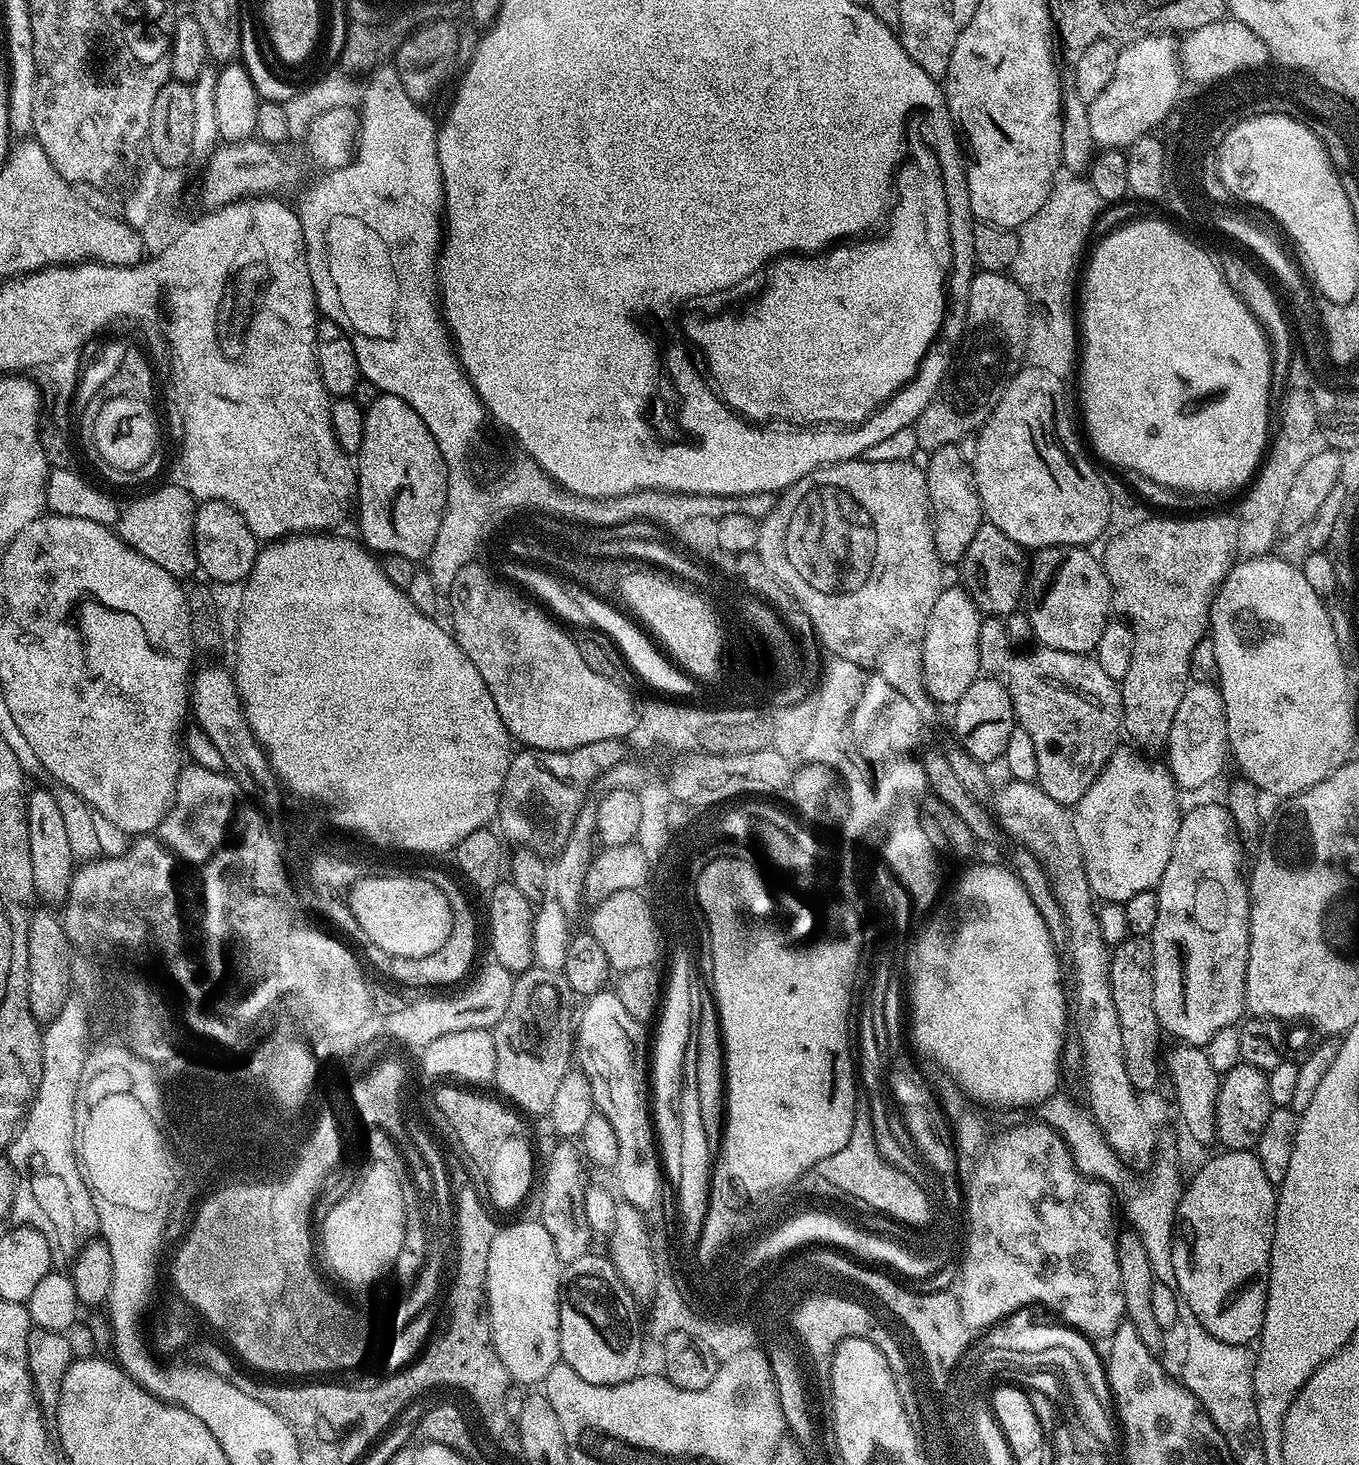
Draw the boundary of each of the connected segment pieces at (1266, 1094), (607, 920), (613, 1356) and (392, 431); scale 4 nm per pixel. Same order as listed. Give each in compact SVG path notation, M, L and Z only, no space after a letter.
M1243 1062L1234 1066L1220 1078L1216 1099L1216 1140L1224 1143L1223 1147L1230 1152L1255 1149L1262 1138L1262 1130L1266 1130L1273 1107L1266 1073Z
M618 890L610 898L599 901L592 912L590 931L602 945L613 973L629 972L639 968L651 968L655 965L653 956L656 953L656 931L653 931L651 916L644 908L643 899L633 890Z
M589 1254L567 1265L560 1293L560 1354L586 1382L621 1384L641 1371L644 1336L640 1333L637 1297L619 1277L607 1255Z
M382 394L365 411L364 433L362 434L362 446L358 453L358 467L356 470L356 496L358 497L358 508L360 504L360 533L358 533L358 536L369 552L383 554L384 556L401 555L403 558L413 562L423 561L432 553L435 539L438 538L439 528L442 526L442 514L446 510L447 470L434 434L430 434L426 422L422 422L419 414L406 402L402 402L402 398Z

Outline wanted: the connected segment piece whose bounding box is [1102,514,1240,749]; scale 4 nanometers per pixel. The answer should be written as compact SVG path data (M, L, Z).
M1192 514L1189 515L1187 518L1171 518L1167 523L1144 524L1144 527L1137 527L1137 526L1125 527L1123 531L1121 531L1124 532L1121 534L1121 536L1116 536L1113 538L1112 541L1109 542L1108 549L1105 550L1104 556L1102 552L1102 563L1104 569L1106 570L1106 574L1110 578L1110 586L1112 587L1113 609L1115 609L1115 611L1119 613L1119 615L1123 617L1123 619L1131 623L1132 629L1136 633L1136 641L1134 642L1134 654L1130 658L1130 670L1126 670L1126 678L1119 685L1119 690L1120 690L1120 704L1124 708L1124 718L1122 721L1123 731L1126 733L1127 739L1129 736L1129 738L1132 739L1133 742L1136 743L1137 746L1140 748L1163 749L1165 745L1167 745L1168 735L1170 734L1171 723L1174 722L1174 714L1176 714L1178 711L1178 704L1182 700L1184 689L1187 688L1187 686L1190 683L1189 672L1191 670L1191 655L1192 653L1194 653L1194 648L1198 646L1200 640L1203 639L1206 636L1206 633L1209 631L1210 625L1208 623L1208 615L1212 613L1212 603L1214 602L1214 598L1216 597L1216 591L1220 588L1220 583L1223 580L1225 580L1226 577L1228 577L1228 571L1230 571L1234 561L1237 559L1238 556L1238 526L1240 525L1240 522L1235 515L1232 516L1196 516L1196 515L1200 515L1200 514Z

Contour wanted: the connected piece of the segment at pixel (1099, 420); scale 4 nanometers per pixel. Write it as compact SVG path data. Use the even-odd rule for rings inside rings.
M1133 218L1104 234L1092 257L1087 257L1082 272L1084 293L1081 291L1078 296L1078 328L1082 333L1082 355L1078 360L1078 400L1082 405L1083 427L1088 427L1087 443L1105 465L1116 470L1129 468L1132 474L1145 476L1162 486L1174 486L1183 492L1197 494L1243 489L1255 477L1270 444L1268 403L1272 400L1274 389L1268 333L1256 321L1252 311L1240 301L1238 293L1228 285L1225 269L1221 265L1220 269L1203 247L1193 243L1179 227L1171 228L1164 220L1140 219Z

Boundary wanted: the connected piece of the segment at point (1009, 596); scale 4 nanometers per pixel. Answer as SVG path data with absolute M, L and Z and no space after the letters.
M981 522L978 534L974 534L970 546L966 546L966 554L958 565L958 571L964 575L964 591L972 597L985 617L1006 618L1021 607L1026 592L1026 552L1019 544L1006 538L998 526Z

